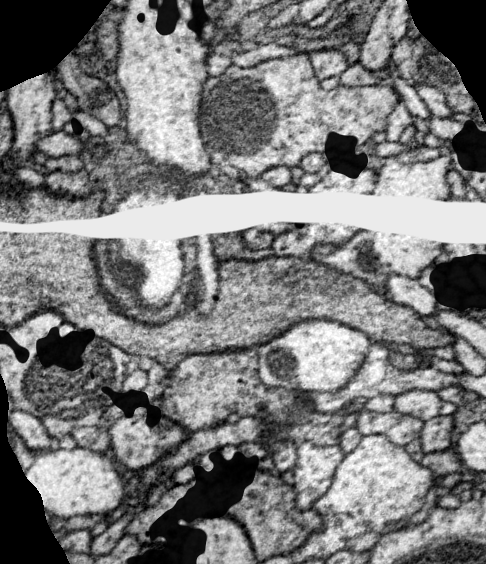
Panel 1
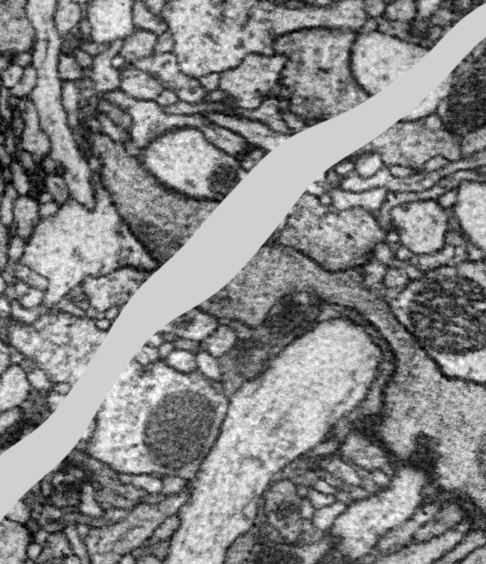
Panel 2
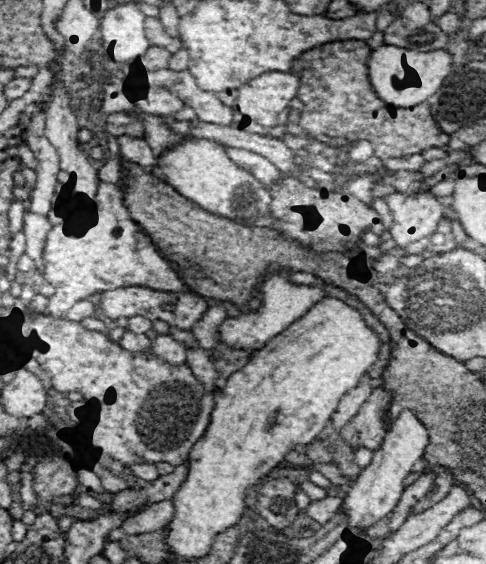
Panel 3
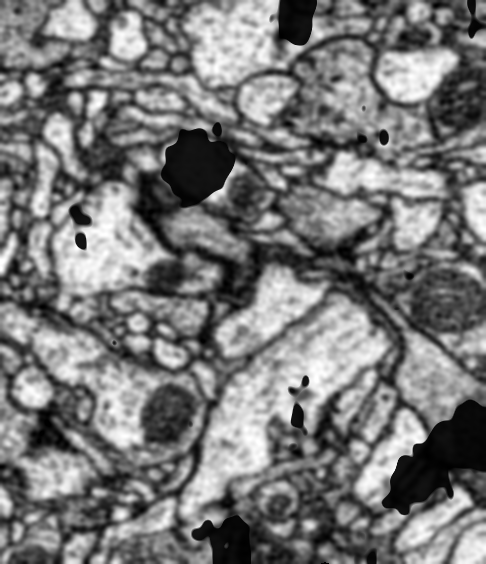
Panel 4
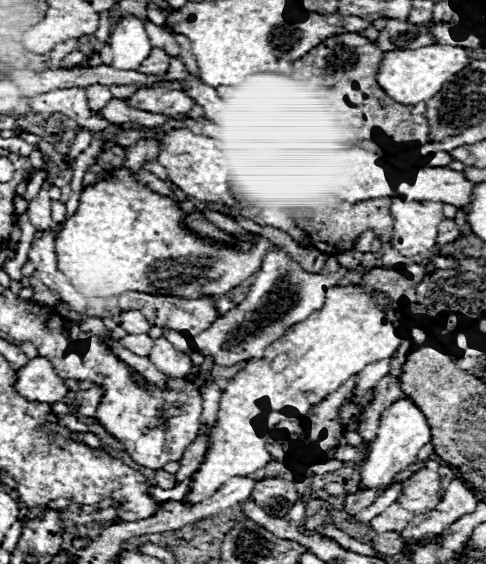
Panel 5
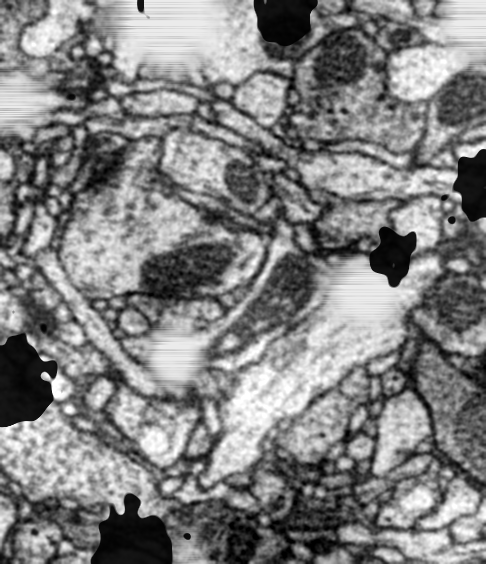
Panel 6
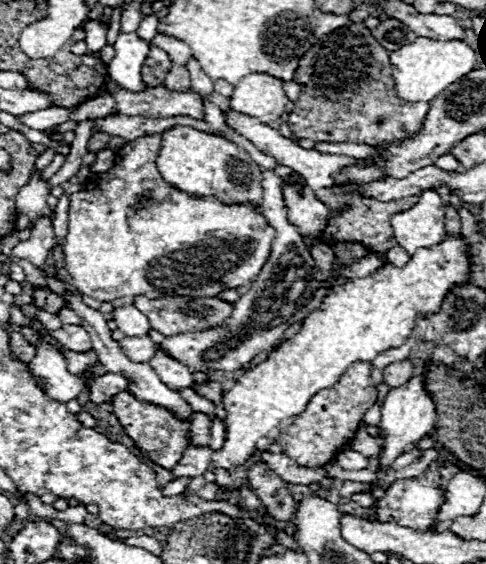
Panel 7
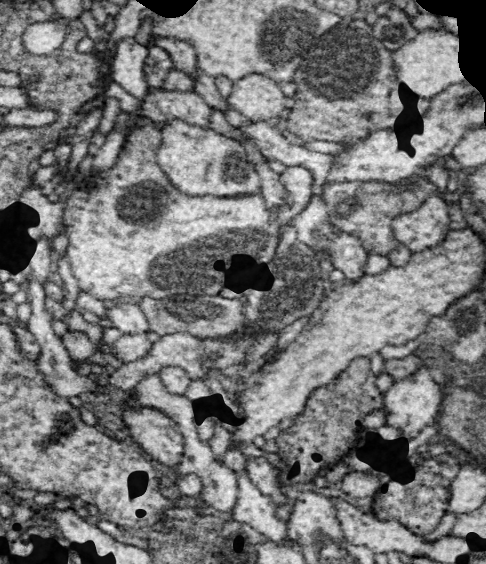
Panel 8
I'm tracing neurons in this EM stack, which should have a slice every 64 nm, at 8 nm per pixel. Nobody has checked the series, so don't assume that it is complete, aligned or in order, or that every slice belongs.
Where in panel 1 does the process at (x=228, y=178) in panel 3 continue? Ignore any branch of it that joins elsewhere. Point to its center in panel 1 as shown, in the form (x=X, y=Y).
(x=319, y=354)

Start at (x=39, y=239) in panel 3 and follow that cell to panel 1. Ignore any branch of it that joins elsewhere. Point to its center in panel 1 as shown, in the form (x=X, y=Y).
(x=461, y=251)

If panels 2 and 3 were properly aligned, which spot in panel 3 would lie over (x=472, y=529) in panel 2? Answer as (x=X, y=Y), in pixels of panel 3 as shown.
(x=455, y=511)

